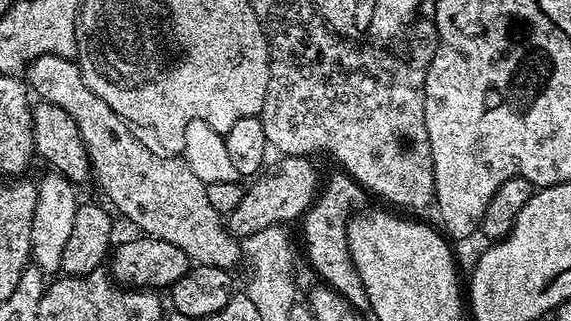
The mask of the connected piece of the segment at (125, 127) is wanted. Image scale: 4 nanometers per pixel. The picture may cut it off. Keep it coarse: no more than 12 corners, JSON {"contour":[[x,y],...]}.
{"contour":[[75,59],[25,79],[81,133],[102,198],[200,267],[240,240],[182,158],[147,148]]}

